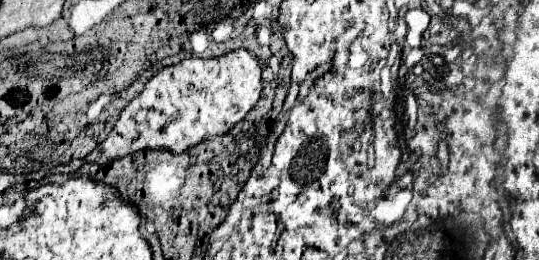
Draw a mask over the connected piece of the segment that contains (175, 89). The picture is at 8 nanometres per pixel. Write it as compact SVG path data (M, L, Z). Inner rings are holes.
M233 50L219 58L185 58L175 66L161 68L121 112L111 136L99 146L93 162L107 164L139 150L187 152L205 138L227 134L241 122L261 96L261 66L247 50Z

